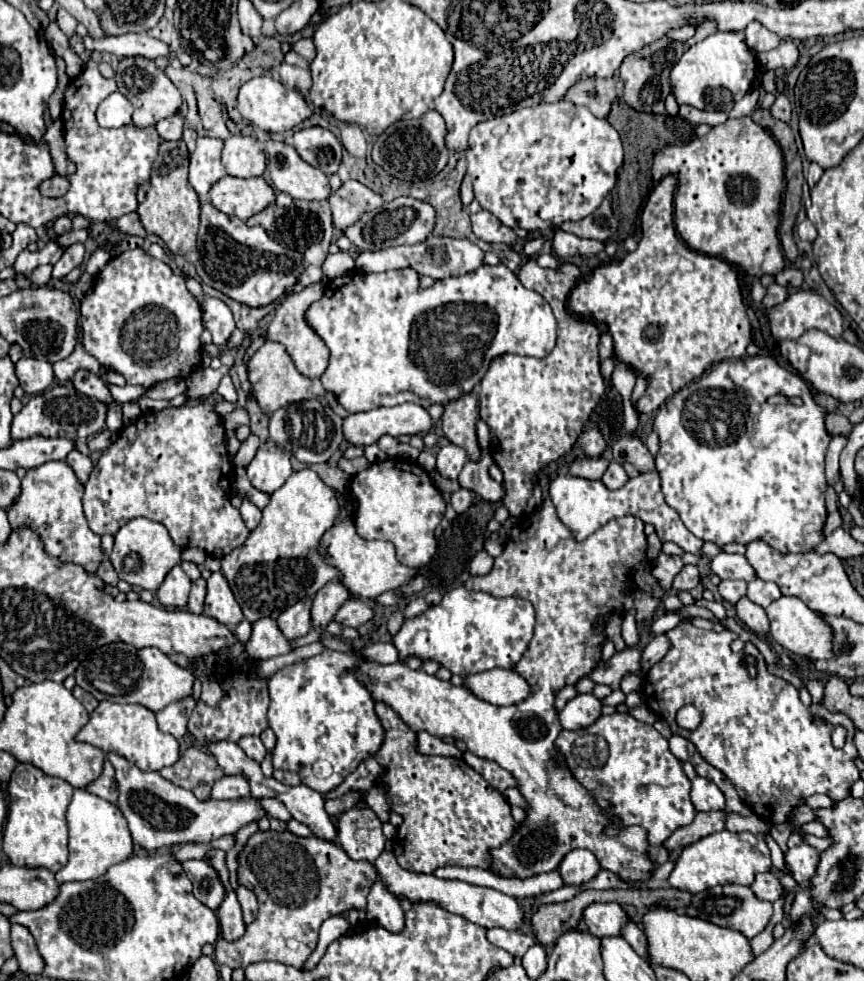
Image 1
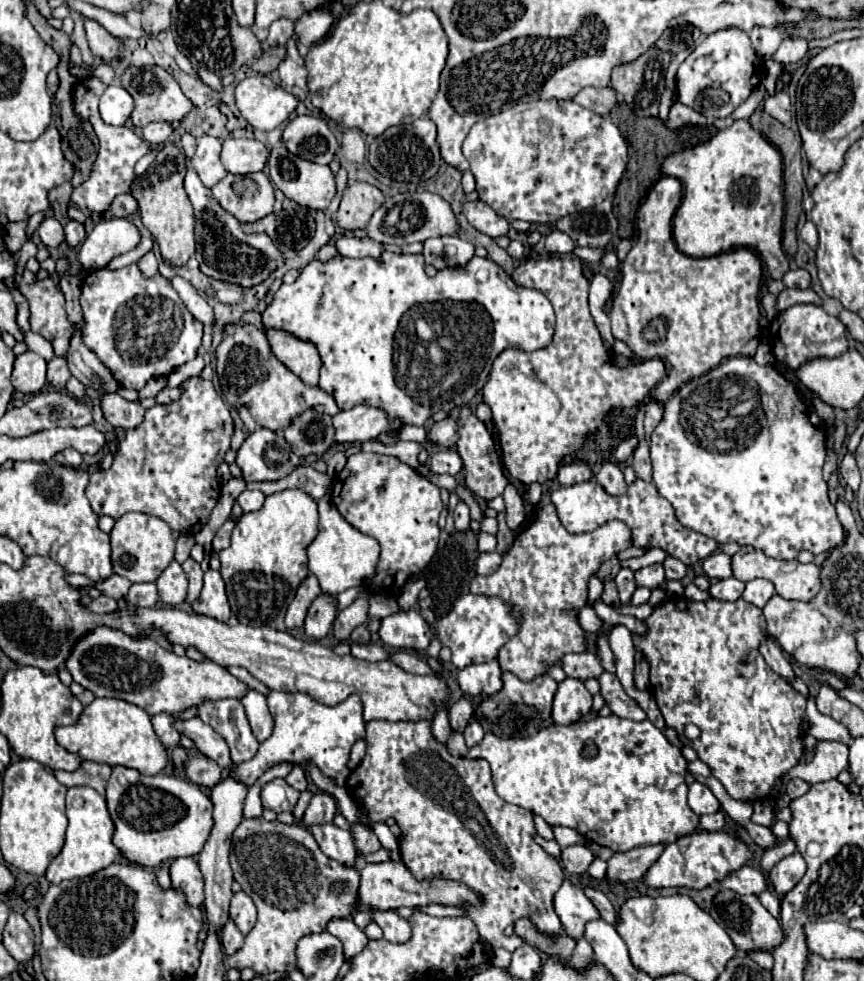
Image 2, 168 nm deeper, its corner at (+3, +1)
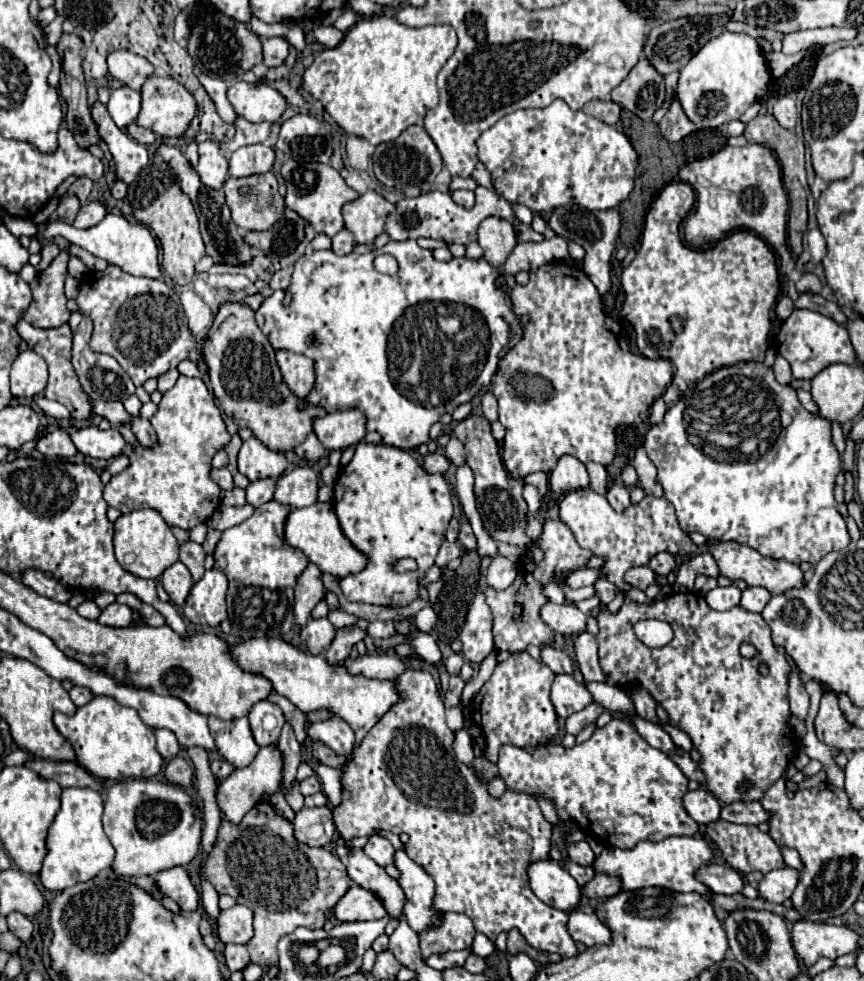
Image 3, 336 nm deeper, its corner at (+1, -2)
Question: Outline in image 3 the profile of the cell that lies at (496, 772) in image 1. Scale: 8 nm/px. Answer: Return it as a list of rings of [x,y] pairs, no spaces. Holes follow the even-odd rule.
[[[612,718],[610,724],[596,728],[596,732],[584,744],[576,744],[572,748],[564,748],[558,740],[550,740],[538,748],[518,748],[506,744],[500,748],[498,770],[506,790],[526,792],[534,798],[548,798],[554,802],[560,820],[574,820],[582,832],[594,836],[608,848],[630,850],[642,840],[660,842],[670,836],[698,834],[698,824],[682,806],[682,798],[688,792],[688,778],[670,756],[658,752],[658,748],[650,748],[650,744],[646,744],[646,740],[634,732],[634,726],[624,720]]]

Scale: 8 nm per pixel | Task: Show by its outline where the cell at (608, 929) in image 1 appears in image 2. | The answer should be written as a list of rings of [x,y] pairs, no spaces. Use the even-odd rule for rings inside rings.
[[[564,879],[560,889],[554,893],[554,909],[562,921],[562,927],[568,937],[580,939],[584,933],[584,925],[592,919],[598,919],[600,913],[596,913],[596,907],[588,897],[584,897],[584,891],[580,885]]]

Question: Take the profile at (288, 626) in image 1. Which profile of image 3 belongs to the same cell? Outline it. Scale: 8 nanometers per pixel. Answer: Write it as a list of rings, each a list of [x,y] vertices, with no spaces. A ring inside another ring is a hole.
[[[308,564],[308,568],[298,576],[296,582],[296,602],[294,602],[296,626],[304,626],[308,622],[310,612],[322,598],[324,598],[322,574],[314,564]]]

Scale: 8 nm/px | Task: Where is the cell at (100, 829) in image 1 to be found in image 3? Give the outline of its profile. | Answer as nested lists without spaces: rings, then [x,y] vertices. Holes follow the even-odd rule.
[[[66,788],[62,792],[62,808],[48,832],[48,854],[44,858],[40,880],[48,890],[62,892],[78,882],[88,882],[100,870],[112,866],[114,848],[102,828],[102,796],[92,788]]]

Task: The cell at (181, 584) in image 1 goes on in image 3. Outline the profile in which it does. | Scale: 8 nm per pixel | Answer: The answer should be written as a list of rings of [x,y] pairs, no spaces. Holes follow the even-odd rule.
[[[182,562],[172,564],[170,568],[166,568],[166,572],[160,578],[164,590],[170,596],[170,602],[176,606],[182,606],[190,594],[190,588],[194,586],[192,576],[188,572],[188,568]]]

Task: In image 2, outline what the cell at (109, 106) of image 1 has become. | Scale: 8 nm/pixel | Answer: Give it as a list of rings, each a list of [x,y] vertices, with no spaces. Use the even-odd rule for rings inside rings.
[[[110,85],[100,97],[100,117],[108,125],[124,125],[134,111],[134,99],[122,85]]]

